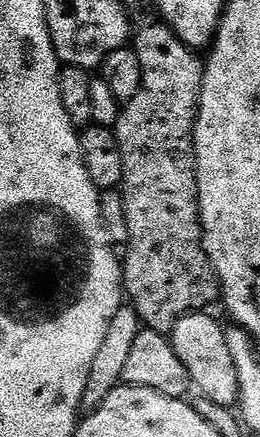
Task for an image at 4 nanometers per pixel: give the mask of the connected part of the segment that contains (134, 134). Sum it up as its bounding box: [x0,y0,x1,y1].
[113,20,220,332]

